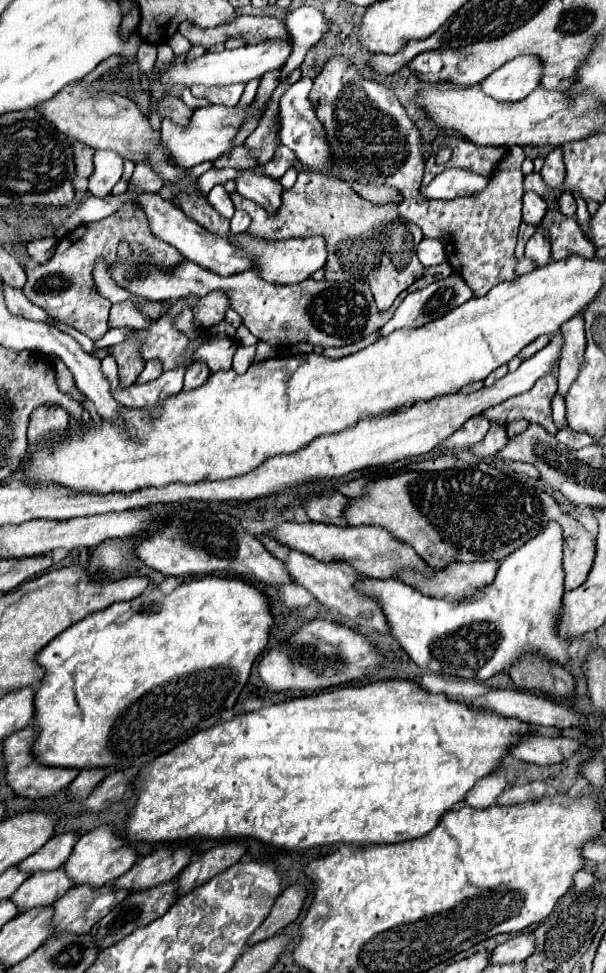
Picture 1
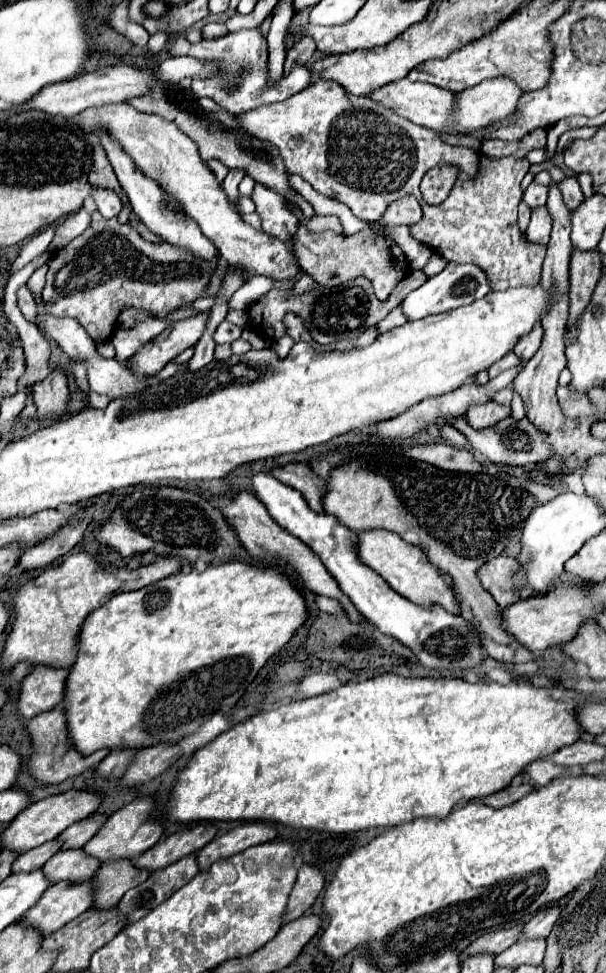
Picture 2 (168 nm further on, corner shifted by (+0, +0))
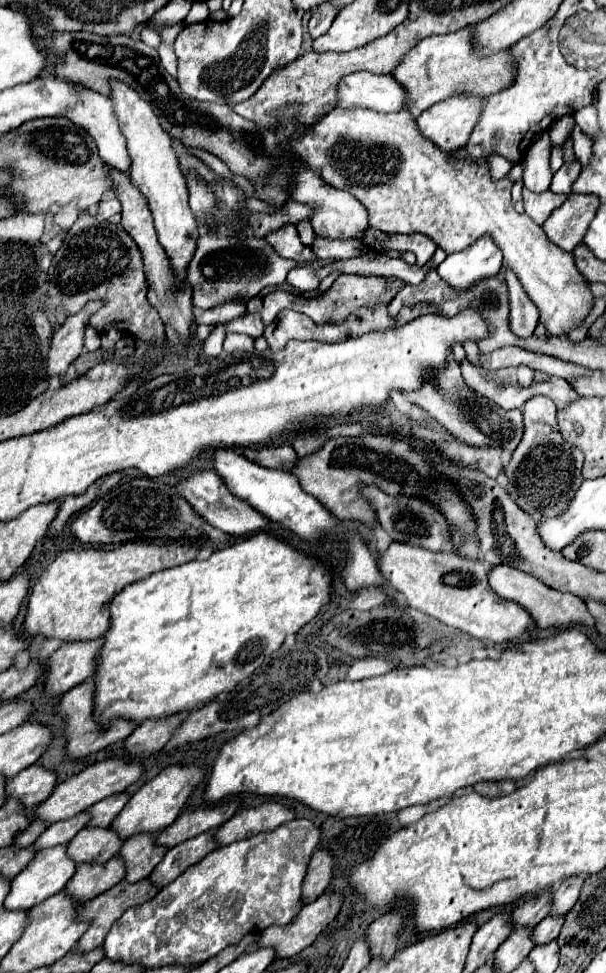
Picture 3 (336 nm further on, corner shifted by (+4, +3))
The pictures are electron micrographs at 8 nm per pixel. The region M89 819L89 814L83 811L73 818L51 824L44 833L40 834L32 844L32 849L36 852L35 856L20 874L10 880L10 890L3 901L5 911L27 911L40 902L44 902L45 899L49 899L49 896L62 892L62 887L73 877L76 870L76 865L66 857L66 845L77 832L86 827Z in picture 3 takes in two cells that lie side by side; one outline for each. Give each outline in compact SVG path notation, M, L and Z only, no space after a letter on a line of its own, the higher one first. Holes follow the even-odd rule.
M86 811L76 814L73 818L67 820L61 820L61 822L55 822L51 824L44 833L33 842L32 849L37 853L39 850L53 848L58 845L67 845L75 834L79 832L83 827L86 827L89 822L89 814Z
M66 845L39 850L24 868L10 880L10 890L3 901L5 911L27 911L29 908L62 892L62 887L73 877L76 865L66 857Z

